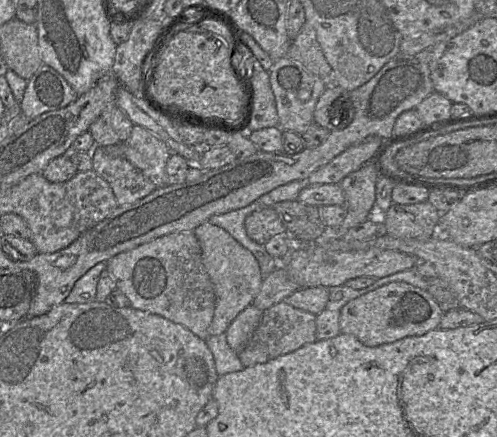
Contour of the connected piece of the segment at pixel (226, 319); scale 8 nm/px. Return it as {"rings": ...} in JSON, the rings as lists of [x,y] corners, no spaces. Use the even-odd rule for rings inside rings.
{"rings":[[[207,221],[195,228],[193,232],[199,241],[202,263],[215,291],[214,316],[208,328],[209,335],[215,336],[226,332],[236,316],[252,304],[260,291],[263,275],[255,256],[225,229]]]}

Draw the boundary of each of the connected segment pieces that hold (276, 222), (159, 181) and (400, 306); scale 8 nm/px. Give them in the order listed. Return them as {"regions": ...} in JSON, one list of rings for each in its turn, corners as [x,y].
{"regions":[[[[273,207],[250,213],[244,225],[248,237],[262,245],[278,234],[286,234],[286,228]]],[[[134,125],[129,138],[123,142],[124,157],[140,170],[156,187],[168,186],[166,163],[172,154],[167,144],[151,131],[140,125]]],[[[403,281],[390,282],[365,295],[349,301],[340,310],[340,330],[344,334],[354,335],[362,344],[377,347],[392,343],[408,336],[421,336],[439,328],[443,310],[428,291]]]]}

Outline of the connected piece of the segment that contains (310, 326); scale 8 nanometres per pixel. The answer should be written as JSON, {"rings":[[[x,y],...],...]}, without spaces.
{"rings":[[[281,301],[263,311],[258,326],[247,345],[238,352],[238,357],[244,367],[249,367],[293,352],[316,340],[316,315]]]}

